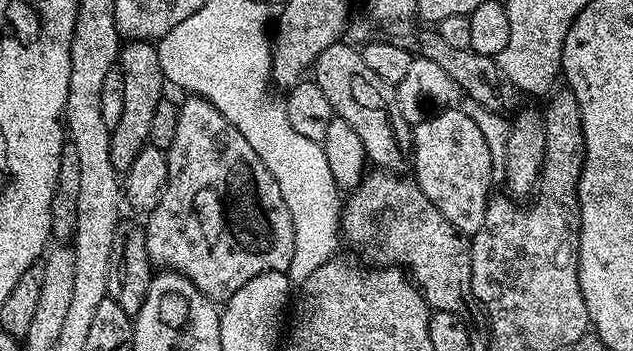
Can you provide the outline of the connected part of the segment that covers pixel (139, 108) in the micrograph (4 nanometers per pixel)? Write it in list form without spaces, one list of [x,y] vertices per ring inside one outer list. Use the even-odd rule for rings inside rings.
[[[127,41],[119,50],[117,67],[125,75],[125,104],[121,110],[121,119],[117,119],[117,127],[111,129],[109,155],[113,158],[115,169],[126,171],[149,143],[149,126],[153,124],[157,103],[165,99],[165,78],[159,50],[150,41]]]

